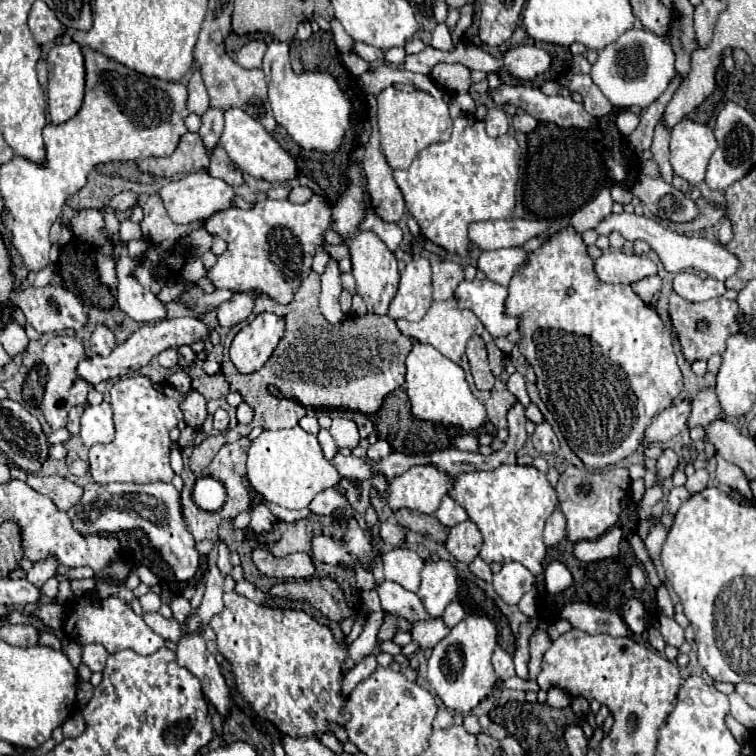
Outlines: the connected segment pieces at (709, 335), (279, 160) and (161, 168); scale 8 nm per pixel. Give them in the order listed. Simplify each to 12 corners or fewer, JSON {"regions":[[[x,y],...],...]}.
{"regions":[[[722,296],[668,302],[688,364],[722,354],[742,328],[738,304]],[[240,108],[224,112],[220,144],[246,174],[298,176],[296,160]],[[186,132],[172,156],[144,158],[142,172],[172,178],[206,170],[210,152]]]}

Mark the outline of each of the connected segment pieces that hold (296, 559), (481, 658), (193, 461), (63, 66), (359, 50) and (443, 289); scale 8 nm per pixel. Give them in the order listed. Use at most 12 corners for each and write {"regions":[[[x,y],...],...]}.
{"regions":[[[258,547],[251,557],[260,574],[306,578],[312,558],[302,552],[276,558]],[[466,616],[428,658],[448,710],[468,714],[498,680],[496,626]],[[222,434],[210,436],[190,456],[190,470],[200,472],[226,444]],[[76,42],[48,52],[52,124],[76,116],[84,98],[84,56]],[[354,42],[354,54],[366,62],[382,58],[382,50],[364,42]],[[452,260],[432,266],[434,302],[454,296],[464,270]]]}

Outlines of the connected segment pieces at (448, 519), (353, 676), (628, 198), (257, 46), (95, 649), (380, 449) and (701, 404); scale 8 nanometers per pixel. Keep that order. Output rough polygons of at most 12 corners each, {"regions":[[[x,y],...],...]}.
{"regions":[[[450,496],[442,500],[436,516],[444,526],[468,520],[466,510]],[[368,654],[344,678],[342,694],[350,694],[376,670],[376,654]],[[619,185],[610,188],[614,202],[629,204],[633,194]],[[248,42],[236,54],[244,68],[260,68],[266,44]],[[86,644],[82,662],[104,670],[108,652],[102,644]],[[378,440],[368,450],[370,460],[380,460],[390,454],[390,444]],[[714,388],[692,402],[688,426],[708,426],[724,418]]]}

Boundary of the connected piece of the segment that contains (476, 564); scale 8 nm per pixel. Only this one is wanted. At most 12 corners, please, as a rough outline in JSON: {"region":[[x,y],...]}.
{"region":[[476,556],[470,564],[472,574],[490,582],[490,566]]}

